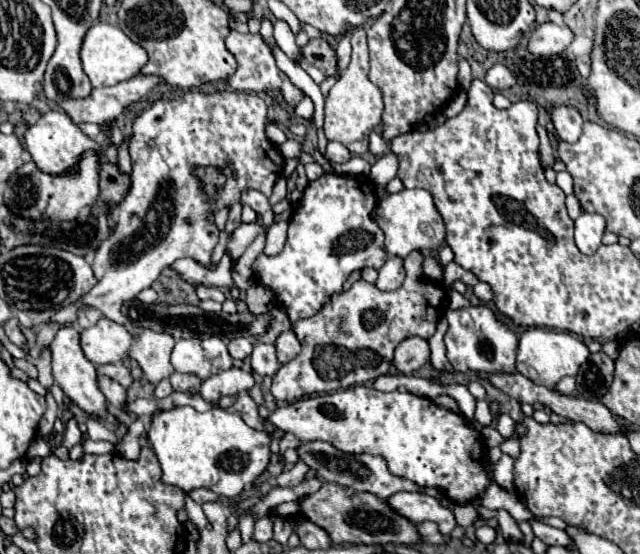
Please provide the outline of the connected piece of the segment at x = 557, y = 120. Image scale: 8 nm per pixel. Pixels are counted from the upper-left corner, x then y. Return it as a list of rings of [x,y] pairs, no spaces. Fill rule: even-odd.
[[[556,106],[550,110],[550,120],[560,136],[560,140],[564,142],[576,142],[580,138],[580,130],[582,130],[582,116],[576,108],[570,106]]]

